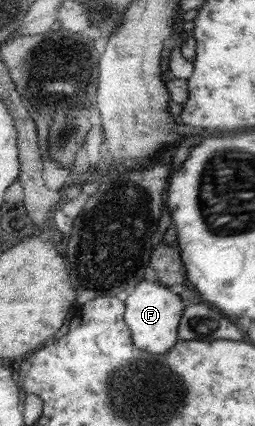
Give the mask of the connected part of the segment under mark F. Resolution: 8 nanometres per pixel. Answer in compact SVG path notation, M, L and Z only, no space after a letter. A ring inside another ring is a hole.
M146 278L136 284L126 298L126 324L131 330L136 349L150 353L154 357L171 352L179 343L179 323L183 320L184 306L182 300L168 290L168 286L159 281L149 281Z

